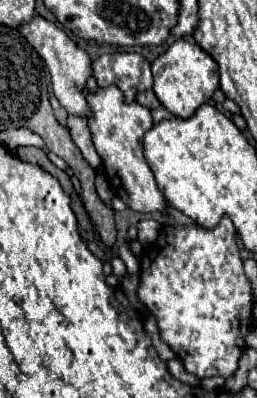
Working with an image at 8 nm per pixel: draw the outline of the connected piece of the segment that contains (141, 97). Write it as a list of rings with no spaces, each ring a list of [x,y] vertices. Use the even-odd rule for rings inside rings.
[[[145,90],[145,92],[139,92],[139,94],[137,94],[137,102],[139,102],[141,106],[149,108],[149,110],[153,110],[153,108],[159,108],[159,106],[161,106],[153,90]]]

